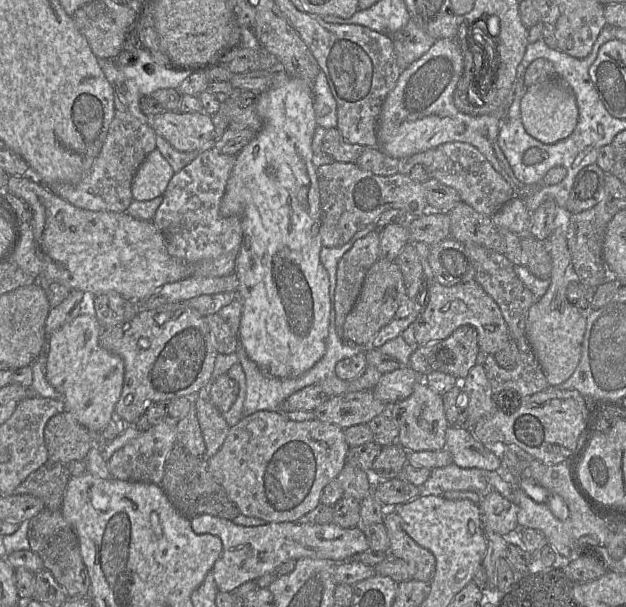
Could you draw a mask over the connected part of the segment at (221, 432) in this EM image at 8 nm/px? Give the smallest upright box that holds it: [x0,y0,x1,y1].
[192,391,229,460]

